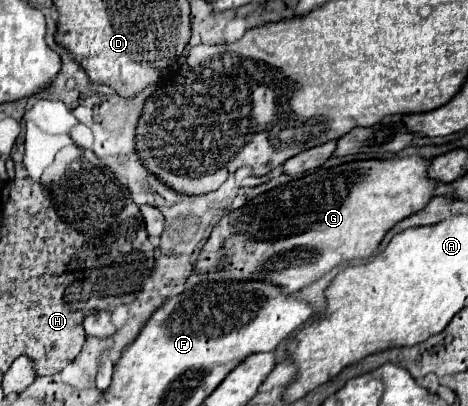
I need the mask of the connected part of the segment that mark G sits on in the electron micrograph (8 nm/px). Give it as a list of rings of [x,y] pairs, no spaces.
[[[406,156],[398,160],[362,160],[328,170],[316,168],[298,180],[272,188],[246,202],[242,208],[222,216],[208,242],[202,246],[186,284],[196,286],[210,280],[264,280],[268,284],[276,284],[284,294],[294,294],[338,264],[368,258],[396,222],[412,212],[418,212],[432,198],[438,184],[432,184],[432,180],[424,176],[424,168],[428,168],[428,160],[420,156]]]

